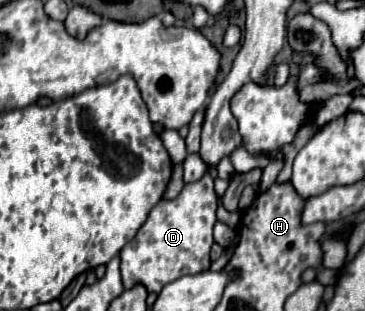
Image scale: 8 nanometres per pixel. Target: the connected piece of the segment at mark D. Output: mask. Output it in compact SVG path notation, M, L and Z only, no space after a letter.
M210 175L184 185L176 199L162 199L158 205L154 205L136 237L120 251L124 289L144 285L146 291L158 293L166 283L176 281L180 275L194 275L208 269L208 253L214 243L212 227L216 223L216 207L218 195L214 191L214 177Z

